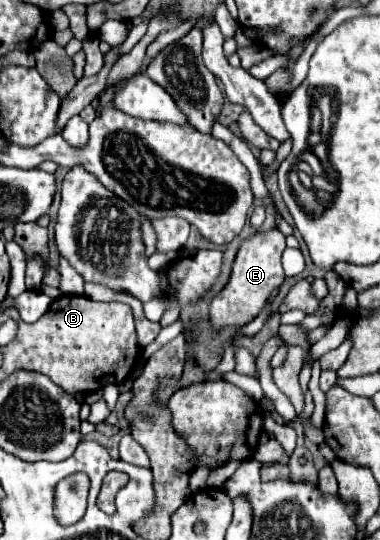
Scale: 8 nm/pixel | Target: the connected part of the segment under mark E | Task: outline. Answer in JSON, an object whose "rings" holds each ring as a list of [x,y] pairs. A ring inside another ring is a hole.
{"rings":[[[275,227],[267,233],[257,233],[257,239],[247,239],[237,251],[235,265],[227,287],[211,301],[211,321],[215,327],[245,325],[257,317],[269,295],[283,283],[281,253],[285,249],[285,235]]]}

